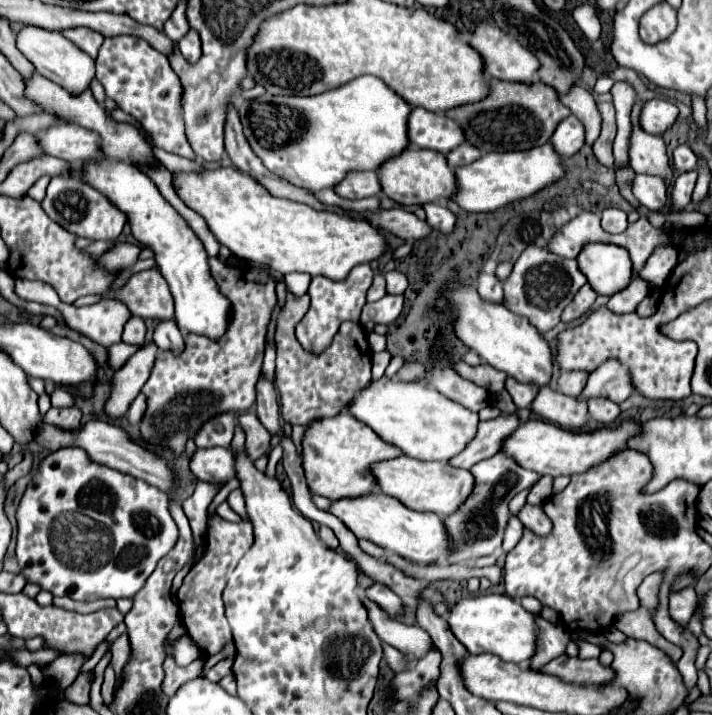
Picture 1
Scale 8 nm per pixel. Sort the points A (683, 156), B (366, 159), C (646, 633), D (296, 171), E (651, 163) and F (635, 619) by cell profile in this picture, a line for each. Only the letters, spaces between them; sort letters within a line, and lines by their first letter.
A
B D
C F
E

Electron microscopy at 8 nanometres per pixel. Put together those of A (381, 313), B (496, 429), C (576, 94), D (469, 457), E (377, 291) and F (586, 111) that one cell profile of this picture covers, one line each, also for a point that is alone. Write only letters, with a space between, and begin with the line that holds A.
A
B D
C F
E

